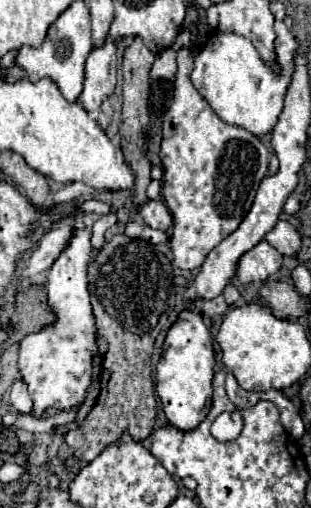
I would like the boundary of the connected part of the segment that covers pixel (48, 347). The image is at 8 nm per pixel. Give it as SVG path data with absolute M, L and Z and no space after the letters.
M76 214L72 218L72 226L74 226L74 234L68 242L68 246L62 250L62 254L58 256L58 260L52 264L52 268L48 270L48 282L46 282L46 290L48 290L48 304L50 308L56 312L58 320L54 326L48 326L36 334L28 334L22 342L20 342L20 374L24 384L28 386L28 394L32 396L34 402L34 416L42 416L46 408L54 408L54 410L70 410L72 406L82 404L86 390L90 386L92 380L92 356L96 354L96 344L94 344L94 318L92 318L92 306L90 306L90 294L88 294L88 278L86 278L86 270L90 264L90 232L82 220L82 214Z

